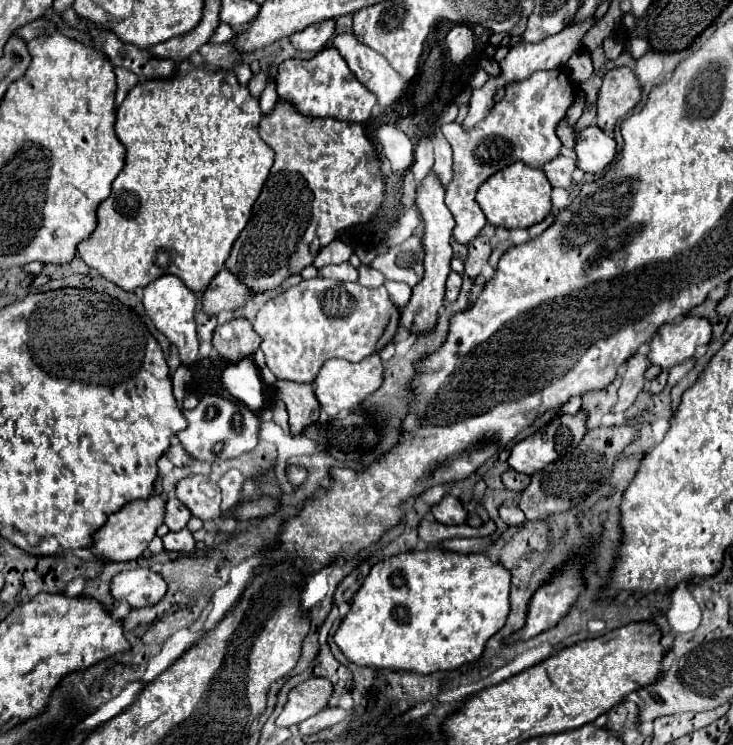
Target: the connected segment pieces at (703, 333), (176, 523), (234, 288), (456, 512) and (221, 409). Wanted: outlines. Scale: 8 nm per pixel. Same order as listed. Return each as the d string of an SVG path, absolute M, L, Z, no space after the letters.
M685 316L681 322L663 324L651 340L649 360L661 368L671 368L693 358L699 346L707 346L711 340L711 322L699 316Z
M171 496L165 504L165 524L169 526L169 530L177 532L185 528L189 520L191 520L191 512L185 508L185 504L181 504L175 496Z
M221 270L201 296L201 310L205 314L219 314L223 310L237 310L249 298L249 290L231 276L229 270Z
M447 494L439 504L435 504L431 508L431 514L441 524L463 524L467 520L467 514L465 514L461 502L451 494Z
M203 396L197 408L183 410L183 414L185 414L189 426L187 426L187 430L179 432L177 438L181 440L185 452L195 460L201 460L201 462L231 460L257 446L261 418L259 418L259 414L251 412L245 404L231 402L221 396Z

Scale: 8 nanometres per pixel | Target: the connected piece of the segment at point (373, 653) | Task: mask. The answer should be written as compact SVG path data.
M427 548L391 556L371 568L333 640L341 652L359 666L407 670L417 674L455 670L465 662L479 660L485 642L505 624L509 614L509 578L511 572L503 564L493 564L489 556L479 552L459 554Z

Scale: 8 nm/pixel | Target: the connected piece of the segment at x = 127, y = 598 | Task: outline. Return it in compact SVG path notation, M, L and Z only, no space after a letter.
M149 568L123 570L111 582L111 594L117 602L127 602L131 608L157 604L167 592L167 584Z

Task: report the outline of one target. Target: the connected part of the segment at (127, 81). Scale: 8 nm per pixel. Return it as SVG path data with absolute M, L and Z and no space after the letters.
M115 68L117 72L117 94L121 94L121 102L125 100L125 96L127 96L127 92L137 84L137 76L133 74L133 72L129 72L129 70L119 70L119 68Z

